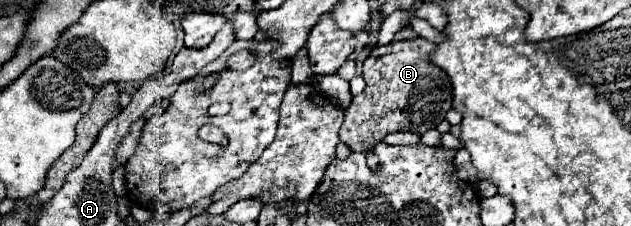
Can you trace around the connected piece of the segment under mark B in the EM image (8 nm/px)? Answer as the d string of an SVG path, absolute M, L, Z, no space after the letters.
M412 26L396 32L388 46L372 50L362 68L366 90L354 96L340 128L340 140L352 152L372 152L374 144L380 144L390 132L414 132L422 136L446 118L446 112L452 108L450 78L446 78L442 68L426 60L430 50L434 50L434 44L420 38Z

